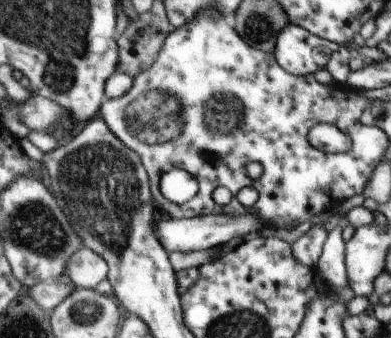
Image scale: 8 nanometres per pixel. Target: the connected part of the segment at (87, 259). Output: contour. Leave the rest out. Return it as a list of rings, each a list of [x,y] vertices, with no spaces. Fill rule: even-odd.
[[[83,246],[68,259],[65,275],[76,288],[91,288],[106,277],[106,263],[99,254]]]

